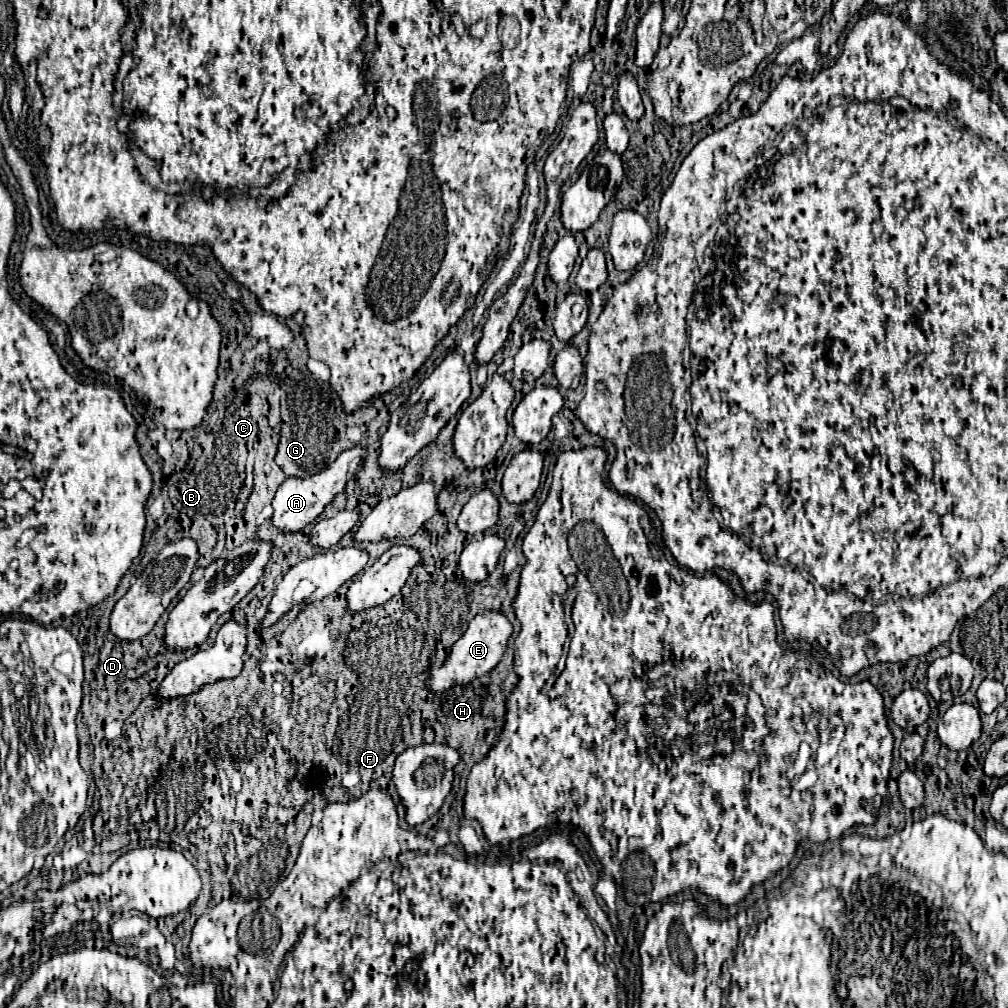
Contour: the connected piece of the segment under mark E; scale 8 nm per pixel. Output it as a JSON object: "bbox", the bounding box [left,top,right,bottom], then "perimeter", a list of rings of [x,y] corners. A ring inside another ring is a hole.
{"bbox":[426,612,512,694],"perimeter":[[[490,612],[486,616],[474,616],[472,622],[468,624],[468,630],[456,640],[456,644],[452,646],[452,652],[448,652],[444,664],[440,668],[430,670],[426,686],[434,694],[444,694],[452,686],[470,684],[472,680],[490,672],[500,662],[510,634],[512,634],[512,624],[506,620],[506,616],[502,612]]]}

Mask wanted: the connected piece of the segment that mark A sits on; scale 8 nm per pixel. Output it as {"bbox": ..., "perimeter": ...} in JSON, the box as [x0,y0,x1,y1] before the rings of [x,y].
{"bbox":[272,446,366,534],"perimeter":[[[356,446],[356,448],[350,448],[350,450],[344,450],[334,464],[330,464],[324,472],[316,474],[316,476],[310,476],[306,480],[298,480],[298,478],[288,478],[286,482],[280,484],[280,488],[276,490],[274,498],[272,498],[272,508],[274,508],[274,514],[272,514],[272,526],[278,528],[280,532],[286,532],[286,534],[292,534],[292,532],[298,532],[302,528],[306,528],[310,522],[314,522],[326,508],[326,504],[332,502],[332,498],[336,494],[340,494],[346,486],[348,480],[354,478],[354,474],[360,470],[362,466],[362,458],[364,458],[366,450]]]}

